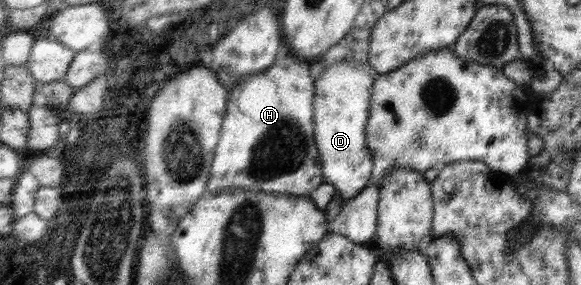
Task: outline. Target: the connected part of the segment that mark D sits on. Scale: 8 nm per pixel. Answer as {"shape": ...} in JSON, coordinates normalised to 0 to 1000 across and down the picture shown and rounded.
{"shape":[[[578,218],[544,249],[540,281],[540,488],[558,639],[571,646],[589,702],[604,702],[628,660],[642,589],[640,526],[630,505],[637,351],[645,256],[633,218]]]}

